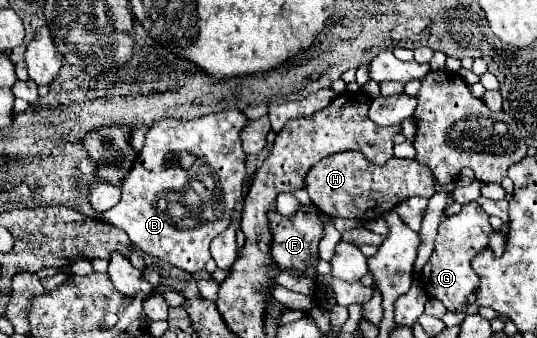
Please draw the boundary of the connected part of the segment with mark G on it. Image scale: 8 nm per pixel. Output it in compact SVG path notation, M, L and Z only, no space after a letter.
M467 203L463 205L461 213L455 213L439 223L433 255L421 271L421 285L431 297L439 299L447 311L467 311L467 297L479 289L479 275L471 269L471 257L489 247L489 237L493 231L495 229L489 225L489 215L483 213L479 203Z

